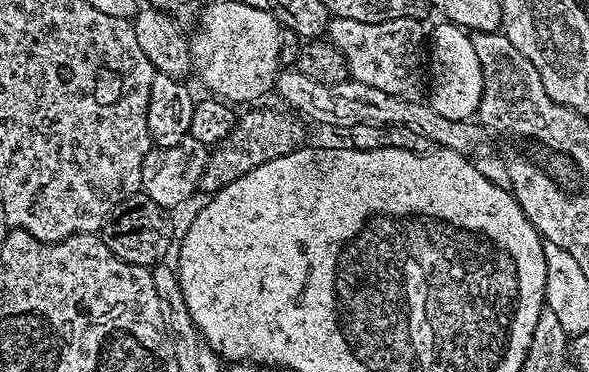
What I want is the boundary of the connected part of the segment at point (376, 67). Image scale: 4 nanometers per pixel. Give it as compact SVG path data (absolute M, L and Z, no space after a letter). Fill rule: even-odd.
M352 19L330 20L329 42L342 53L347 62L347 73L350 78L361 81L365 85L373 85L373 89L381 89L384 93L389 93L393 97L405 97L405 101L420 101L425 95L425 31L423 35L424 24L418 19L390 19L380 23L366 23L365 21L353 21Z

